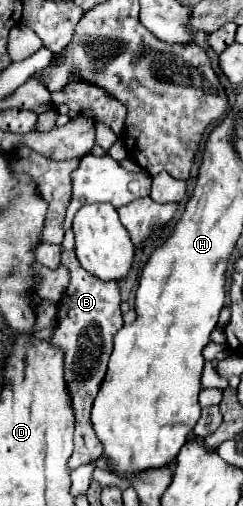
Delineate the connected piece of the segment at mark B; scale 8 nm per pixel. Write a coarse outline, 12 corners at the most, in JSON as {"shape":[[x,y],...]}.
{"shape":[[62,251],[58,305],[76,415],[70,469],[102,455],[90,409],[122,329],[118,283]]}

